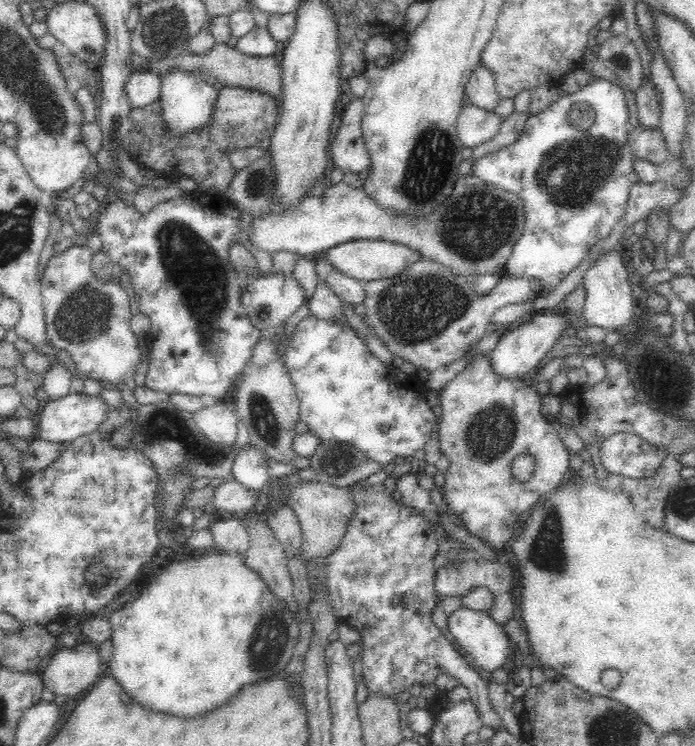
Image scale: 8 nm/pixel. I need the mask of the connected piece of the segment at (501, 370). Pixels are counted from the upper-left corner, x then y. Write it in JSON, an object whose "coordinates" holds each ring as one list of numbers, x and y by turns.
{"coordinates":[[562,305,536,312,531,321,506,329,489,354,492,370,500,379,512,380,531,376,536,366,540,364,540,360,556,344,556,338,562,333,571,332,577,320,578,316,574,318,569,315]]}

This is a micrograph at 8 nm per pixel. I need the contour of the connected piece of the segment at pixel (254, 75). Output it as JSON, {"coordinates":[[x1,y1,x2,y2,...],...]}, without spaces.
{"coordinates":[[213,43,214,47,207,53,196,55,196,52,190,50,175,56,174,58,163,58,150,62,150,69,156,74,164,74,168,68,181,68,188,72,195,73,194,70,200,71,201,75,208,76,220,82,224,87,240,87,252,91,266,93,276,99,277,112,281,112,281,66,274,59,274,56,255,57,240,53,236,47,227,46,226,43]]}

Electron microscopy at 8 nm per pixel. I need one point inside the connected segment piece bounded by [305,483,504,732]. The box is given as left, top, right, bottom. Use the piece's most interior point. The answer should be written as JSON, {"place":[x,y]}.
{"place":[381,579]}

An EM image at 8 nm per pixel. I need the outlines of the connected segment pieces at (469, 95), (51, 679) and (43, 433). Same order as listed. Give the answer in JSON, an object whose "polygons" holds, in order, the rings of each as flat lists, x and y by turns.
{"polygons":[[[479,64,465,86,465,104,473,104,484,111,494,113,493,110,498,106,500,99,492,73]],[[90,642,72,649,61,647,42,674,44,685,58,696,78,696,90,690,105,673,98,652]],[[71,392,56,400,48,400,43,403,42,410,35,419,37,438,48,442,69,444,77,438,97,431,108,412,110,412,109,406,99,395]]]}

